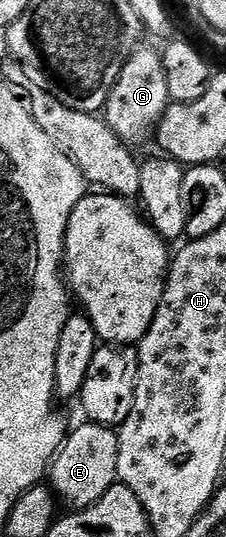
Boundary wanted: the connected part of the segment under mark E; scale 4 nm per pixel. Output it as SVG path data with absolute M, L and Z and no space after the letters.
M83 421L79 428L72 430L63 441L63 446L59 448L54 459L51 460L49 468L49 483L56 496L68 503L68 508L82 509L91 507L109 488L116 486L119 474L117 473L117 453L119 452L119 433L114 427L107 427L104 423L93 423Z

